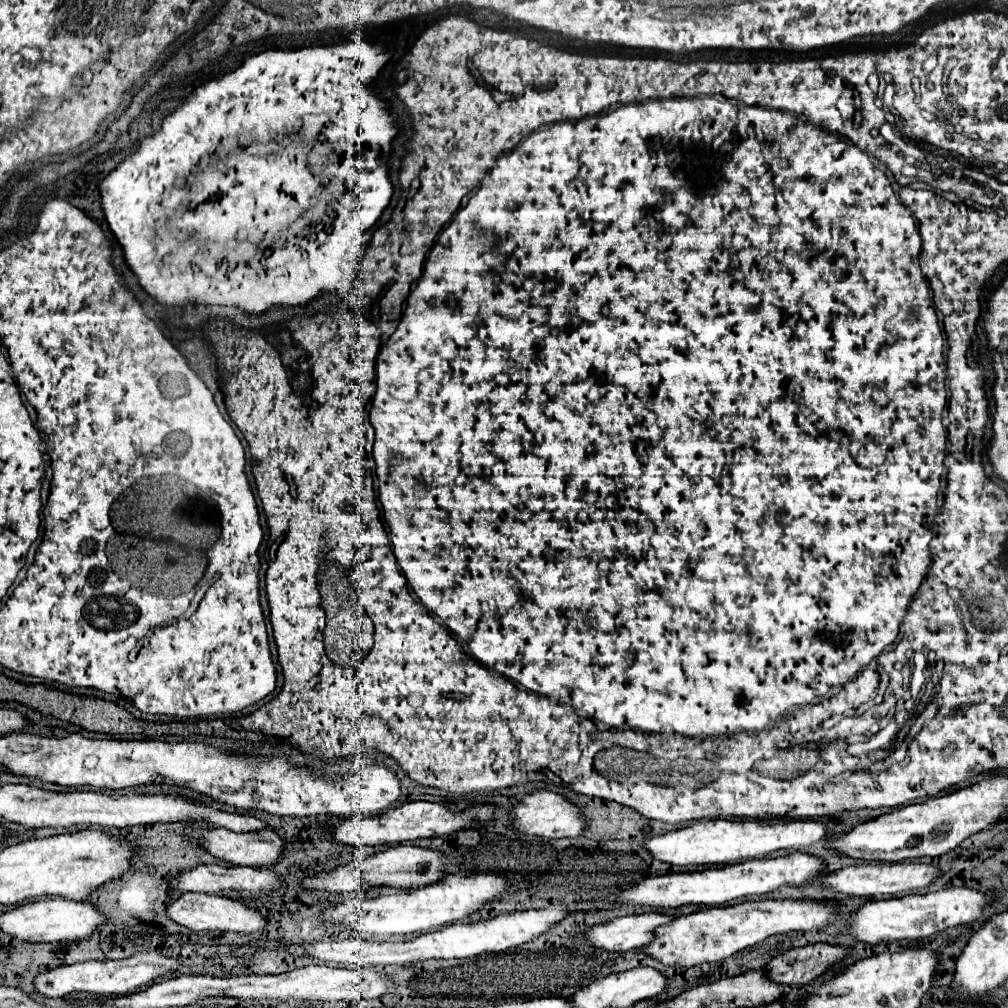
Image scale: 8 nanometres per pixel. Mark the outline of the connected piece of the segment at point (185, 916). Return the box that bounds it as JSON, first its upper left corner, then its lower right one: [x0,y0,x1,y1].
[166,892,266,932]

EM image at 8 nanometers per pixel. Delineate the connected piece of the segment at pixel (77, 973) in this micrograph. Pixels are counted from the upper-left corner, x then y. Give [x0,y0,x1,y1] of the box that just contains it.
[34,952,178,998]

